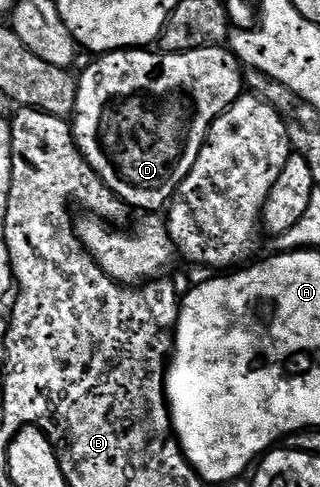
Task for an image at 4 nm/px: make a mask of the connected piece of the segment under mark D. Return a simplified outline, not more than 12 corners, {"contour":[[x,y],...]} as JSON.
{"contour":[[225,45],[113,50],[77,75],[74,139],[161,211],[244,93]]}

